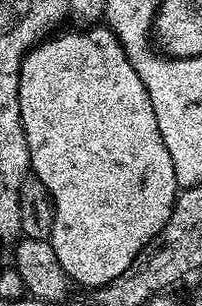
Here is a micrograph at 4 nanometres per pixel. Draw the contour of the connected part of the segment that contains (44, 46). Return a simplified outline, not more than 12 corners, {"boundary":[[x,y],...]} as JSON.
{"boundary":[[107,26],[20,67],[69,281],[118,278],[178,185]]}

